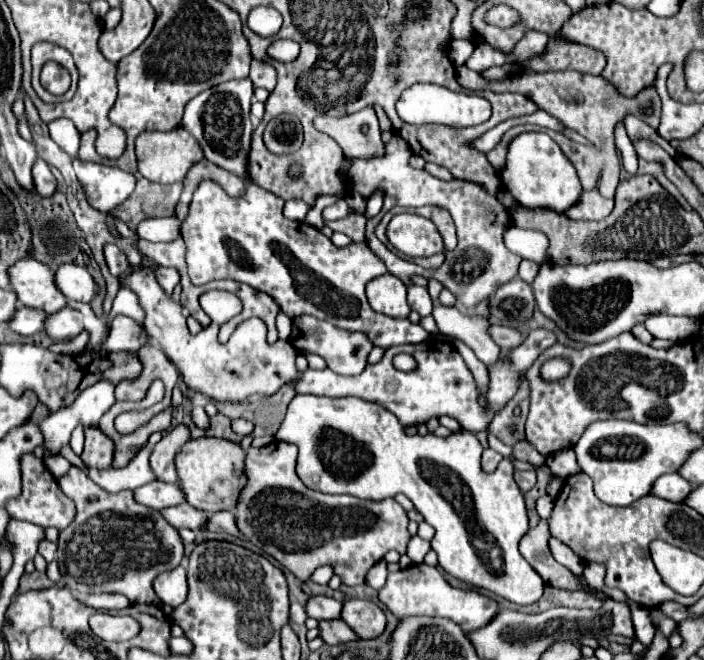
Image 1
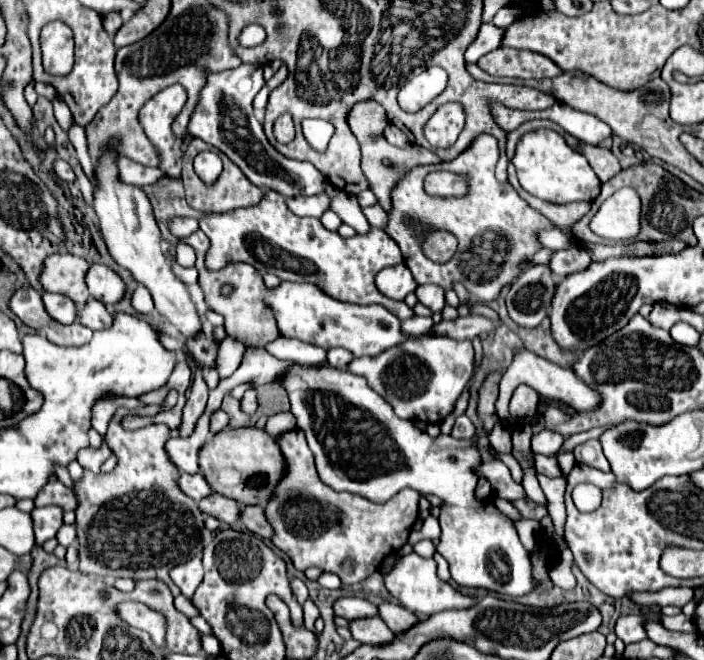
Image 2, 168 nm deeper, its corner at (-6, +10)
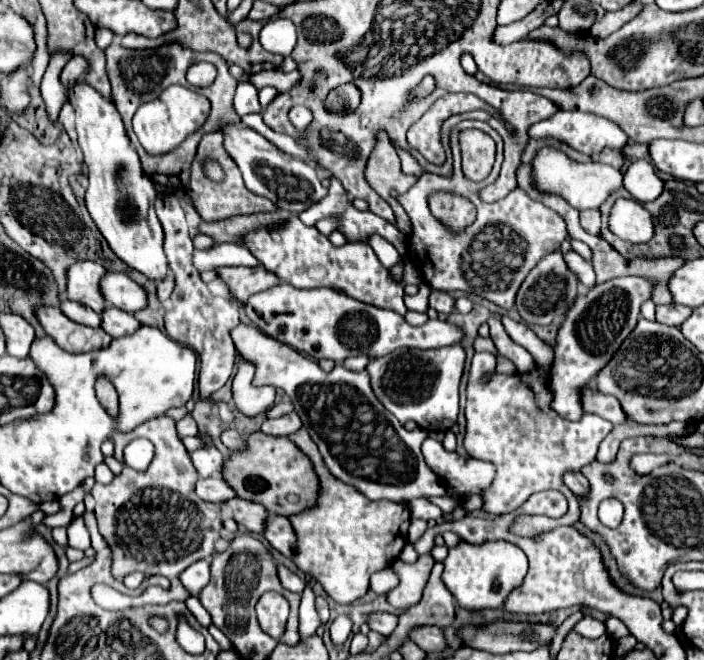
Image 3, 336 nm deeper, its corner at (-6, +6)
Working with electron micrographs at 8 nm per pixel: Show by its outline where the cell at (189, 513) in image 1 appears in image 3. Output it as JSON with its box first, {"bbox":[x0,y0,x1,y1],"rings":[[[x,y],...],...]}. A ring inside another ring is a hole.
{"bbox":[225,498,267,534],"rings":[[[231,498],[225,504],[231,508],[233,520],[239,526],[243,526],[251,534],[261,534],[261,526],[265,524],[265,514],[267,514],[267,510],[261,504],[241,498]]]}

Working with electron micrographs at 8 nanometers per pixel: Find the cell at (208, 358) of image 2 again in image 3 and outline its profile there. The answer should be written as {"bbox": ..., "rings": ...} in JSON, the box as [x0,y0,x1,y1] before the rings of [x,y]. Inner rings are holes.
{"bbox":[155,194,239,400],"rings":[[[159,194],[155,200],[155,210],[165,232],[165,254],[169,260],[169,270],[175,278],[175,290],[171,294],[173,310],[165,314],[165,330],[169,338],[197,352],[199,358],[199,400],[207,400],[217,392],[233,374],[235,366],[235,346],[229,336],[229,330],[239,324],[239,306],[227,298],[213,296],[207,284],[199,278],[199,272],[191,264],[191,236],[187,232],[185,212],[179,206],[177,196]]]}

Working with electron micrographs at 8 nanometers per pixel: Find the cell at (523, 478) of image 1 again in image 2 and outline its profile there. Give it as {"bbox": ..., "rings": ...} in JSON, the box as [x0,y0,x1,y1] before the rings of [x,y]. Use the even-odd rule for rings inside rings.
{"bbox":[535,456,563,478],"rings":[[[535,456],[535,466],[541,474],[549,476],[549,478],[561,478],[563,472],[559,468],[557,458],[549,458],[549,456]]]}

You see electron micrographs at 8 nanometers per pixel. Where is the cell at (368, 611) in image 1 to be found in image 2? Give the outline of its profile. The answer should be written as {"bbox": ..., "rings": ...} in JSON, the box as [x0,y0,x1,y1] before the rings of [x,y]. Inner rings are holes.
{"bbox":[379,602,419,632],"rings":[[[383,602],[383,604],[379,606],[379,616],[381,616],[383,622],[385,622],[391,630],[395,630],[395,632],[405,632],[405,630],[413,628],[413,626],[419,622],[419,618],[417,618],[413,612],[405,610],[405,608],[399,606],[399,604],[391,604],[391,602]]]}

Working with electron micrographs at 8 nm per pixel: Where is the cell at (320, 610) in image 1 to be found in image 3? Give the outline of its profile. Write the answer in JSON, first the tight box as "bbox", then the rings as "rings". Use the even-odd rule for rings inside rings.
{"bbox":[365,612,397,636],"rings":[[[371,612],[365,618],[367,618],[369,628],[383,636],[389,636],[397,628],[397,616],[391,612]]]}

